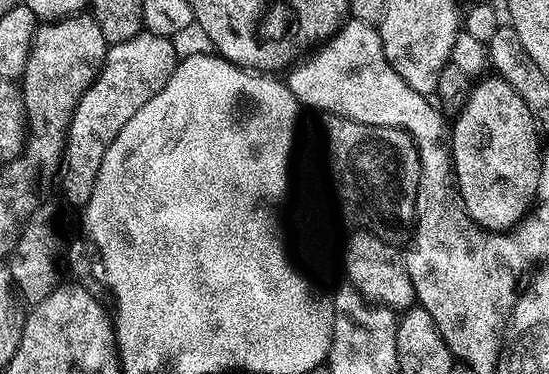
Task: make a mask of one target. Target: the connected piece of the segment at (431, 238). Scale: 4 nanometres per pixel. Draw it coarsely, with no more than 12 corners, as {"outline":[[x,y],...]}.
{"outline":[[348,18],[285,79],[304,108],[400,127],[421,165],[405,251],[418,306],[487,339],[487,229],[449,123]]}

